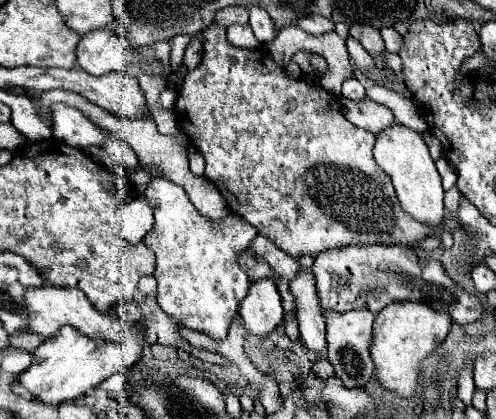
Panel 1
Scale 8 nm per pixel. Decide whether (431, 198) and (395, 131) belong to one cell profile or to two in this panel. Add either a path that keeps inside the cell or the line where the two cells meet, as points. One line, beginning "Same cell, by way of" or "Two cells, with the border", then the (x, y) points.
Same cell, by way of (418, 164)

